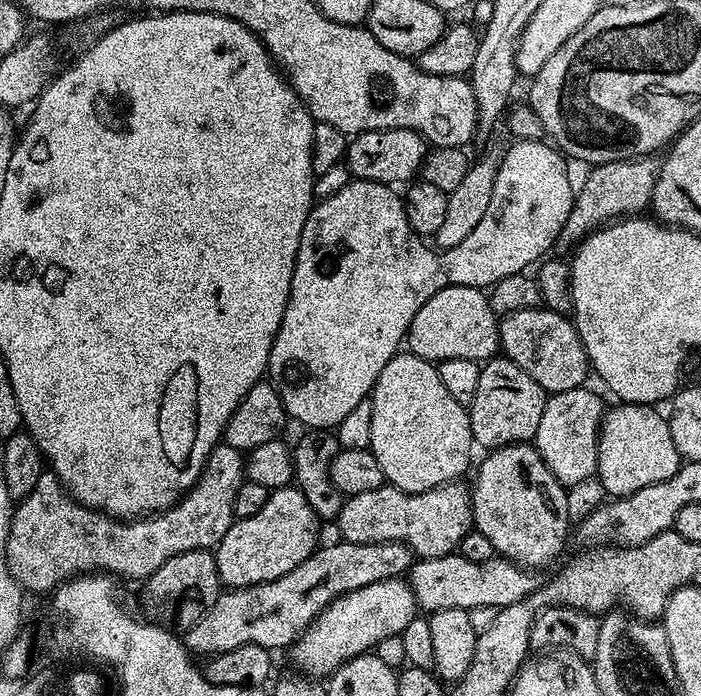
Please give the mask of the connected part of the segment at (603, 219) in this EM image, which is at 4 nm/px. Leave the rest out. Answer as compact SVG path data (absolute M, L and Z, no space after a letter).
M642 156L634 160L611 160L595 165L584 180L584 189L575 193L570 218L566 218L566 226L560 231L559 247L571 249L589 232L621 218L643 213L640 211L651 205L656 176L660 172L660 164L654 161L652 156Z

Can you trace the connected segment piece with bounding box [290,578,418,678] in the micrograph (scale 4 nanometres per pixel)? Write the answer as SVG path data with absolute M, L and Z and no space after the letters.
M407 579L370 582L370 586L350 590L326 605L316 615L312 625L291 645L290 653L303 675L327 678L347 660L371 653L382 638L399 636L417 614L416 599Z

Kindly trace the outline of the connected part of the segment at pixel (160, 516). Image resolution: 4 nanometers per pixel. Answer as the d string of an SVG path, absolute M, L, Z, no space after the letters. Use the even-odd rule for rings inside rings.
M221 442L208 455L202 474L196 479L194 487L186 495L180 497L180 501L174 507L151 516L122 521L114 516L105 516L95 508L85 508L65 492L53 472L45 470L38 478L37 484L34 485L34 490L30 490L30 494L26 494L23 500L15 505L12 513L12 521L6 538L8 573L28 594L32 592L51 593L65 580L70 580L77 574L107 574L121 581L143 582L150 574L154 574L154 570L158 570L158 566L162 566L162 562L170 562L174 554L186 554L186 550L215 549L226 534L226 530L230 530L230 526L234 523L234 497L238 494L245 479L245 453Z

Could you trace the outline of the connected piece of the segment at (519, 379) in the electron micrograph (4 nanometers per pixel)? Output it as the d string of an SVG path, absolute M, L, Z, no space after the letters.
M493 358L481 367L478 378L478 391L474 402L468 409L472 439L484 450L504 448L507 444L523 444L535 441L538 421L542 419L542 410L546 393L522 366L507 358Z

